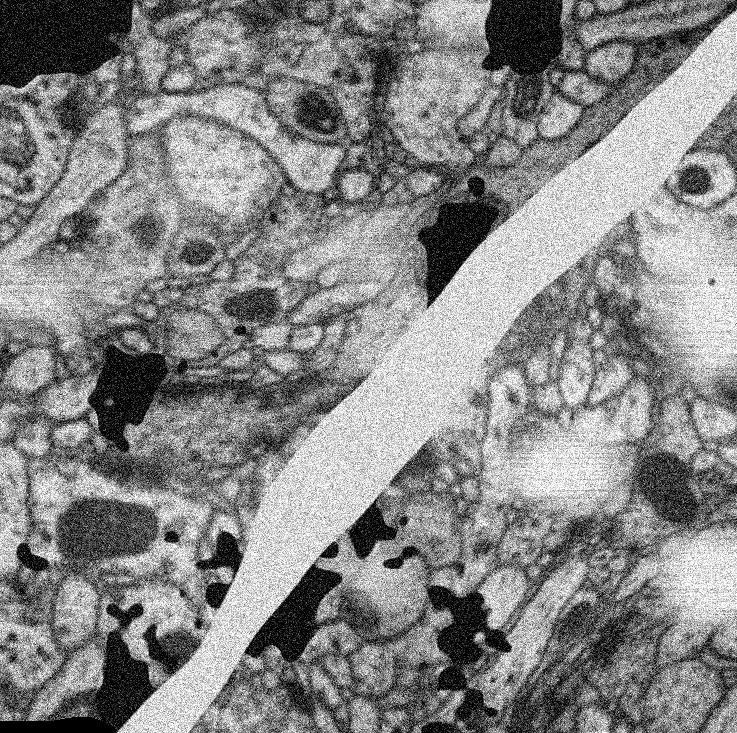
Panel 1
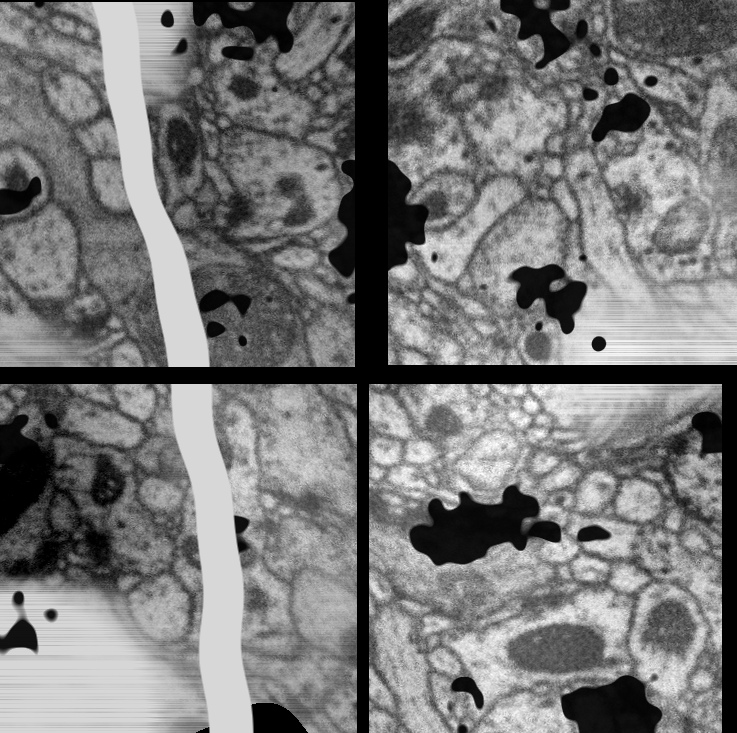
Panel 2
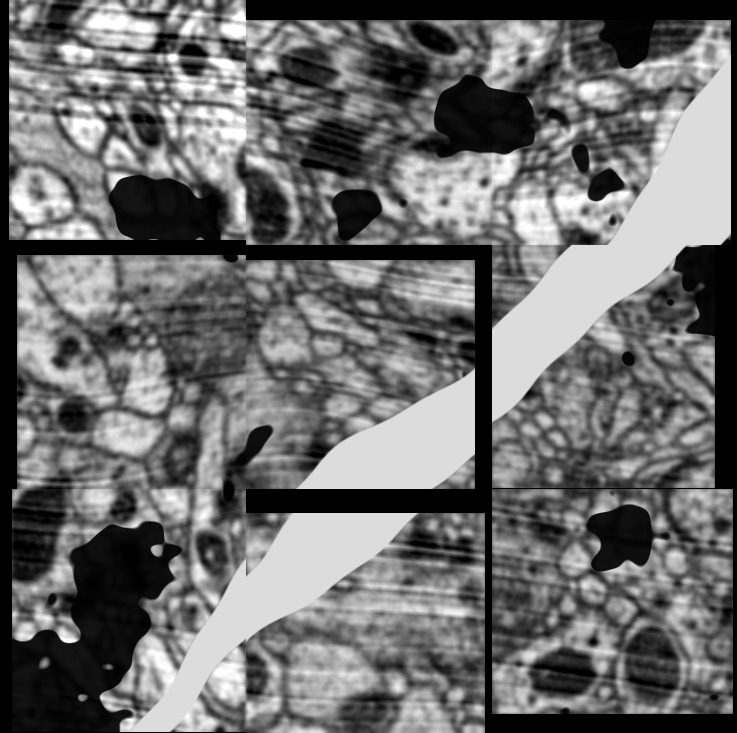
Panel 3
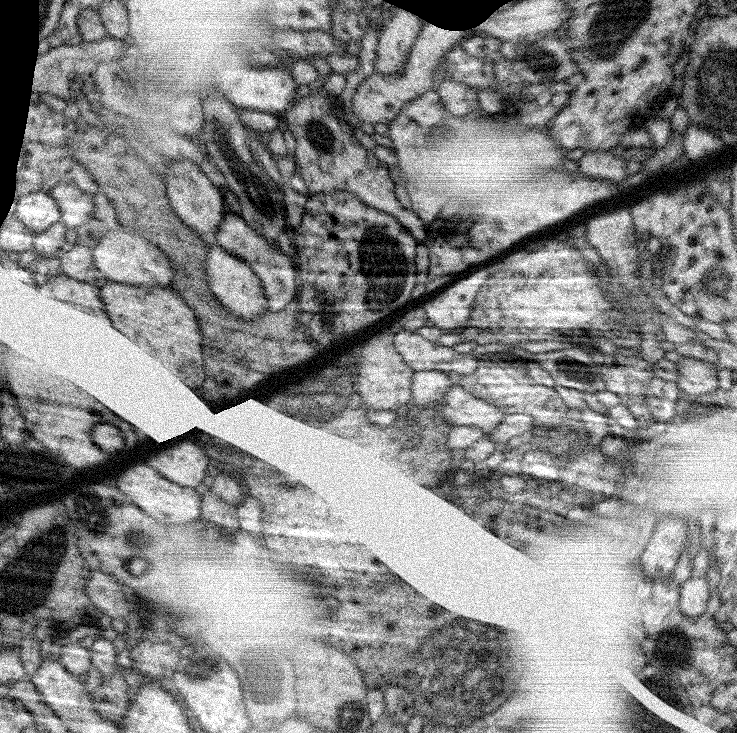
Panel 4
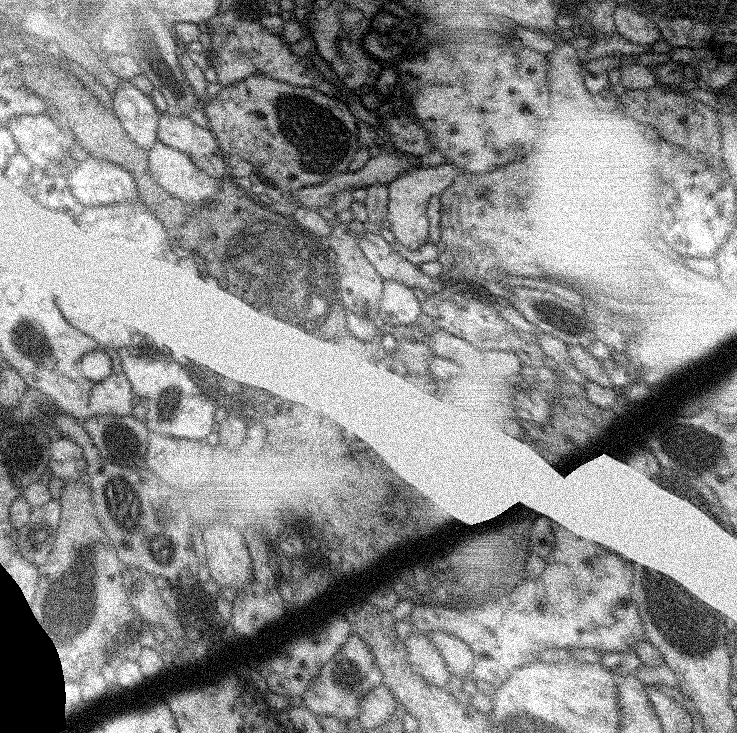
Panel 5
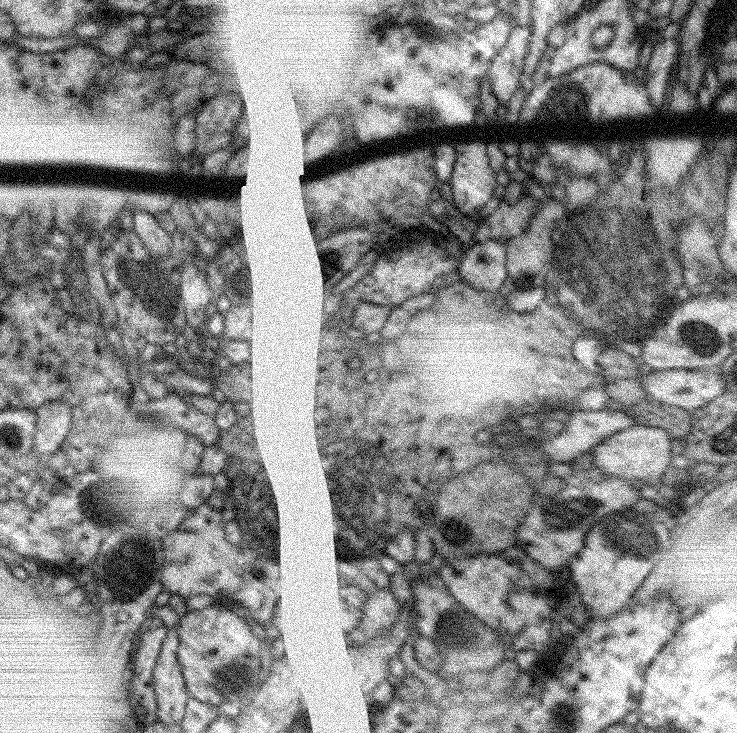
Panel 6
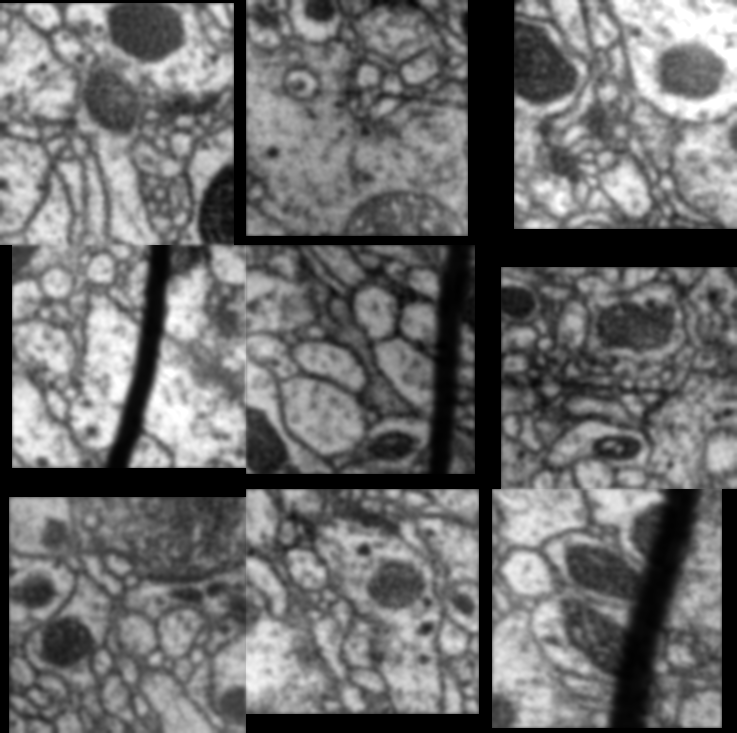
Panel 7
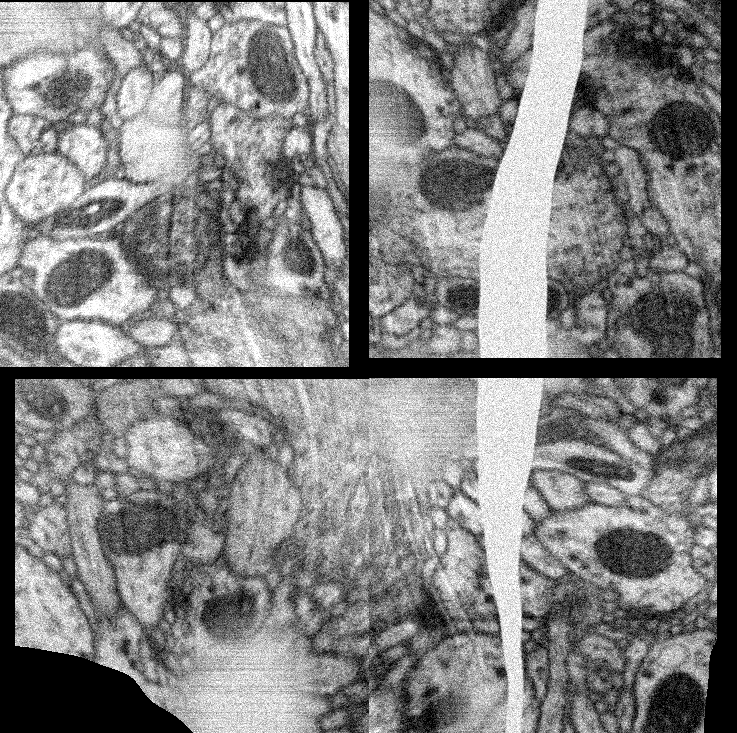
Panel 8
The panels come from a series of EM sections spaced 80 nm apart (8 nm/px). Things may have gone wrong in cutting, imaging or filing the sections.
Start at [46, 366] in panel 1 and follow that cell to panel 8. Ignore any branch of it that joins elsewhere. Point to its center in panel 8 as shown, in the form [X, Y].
[558, 488]

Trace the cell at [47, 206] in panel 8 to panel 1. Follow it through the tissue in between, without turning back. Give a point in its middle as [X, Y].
[671, 238]

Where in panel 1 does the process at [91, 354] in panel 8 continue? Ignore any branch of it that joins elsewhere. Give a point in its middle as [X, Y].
[627, 421]

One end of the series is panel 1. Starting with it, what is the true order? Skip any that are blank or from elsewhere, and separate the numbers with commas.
1, 2, 3, 4, 5, 6, 7, 8

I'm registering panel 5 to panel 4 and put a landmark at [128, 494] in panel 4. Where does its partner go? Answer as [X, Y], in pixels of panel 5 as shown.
[148, 465]

